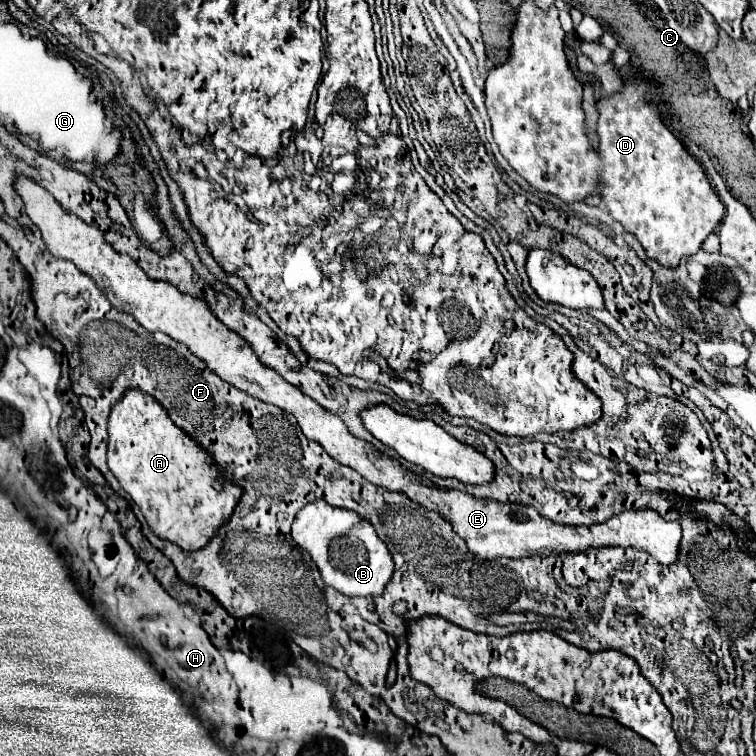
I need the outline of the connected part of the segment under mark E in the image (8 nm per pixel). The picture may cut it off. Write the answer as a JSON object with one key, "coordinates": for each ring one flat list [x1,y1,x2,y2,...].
{"coordinates":[[16,175,14,189,22,197,24,207,32,223,40,229,42,239,48,251,60,259,72,261,82,273,90,275,96,285,106,293,112,307,130,313,144,329,148,331,162,331,168,337,184,343,198,359,206,363,210,371,214,371,222,381,238,387,240,391,260,399,264,403,282,407,284,411,292,413,298,419,302,433,320,443,326,453,342,465,352,467,368,481,378,487,386,487,390,491,404,491,412,501,420,503,426,509,432,509,446,519,452,529,468,543,468,549,480,559,520,559,520,557,546,557,546,555,560,555,566,551,586,551,590,547,634,547,648,551,654,559,662,565,670,565,678,559,678,543,682,537,680,523,664,521,660,513,654,509,630,509,616,517,610,517,604,523,596,525,560,525,544,515,540,515,530,505,514,505,514,503,500,503,492,499,476,499,468,493,458,489,440,489,430,483,424,475,416,475,396,459,380,453,374,445,356,439,344,421,336,417,332,411,318,405,314,399,304,395,300,389,290,385,282,375,274,369,260,363,256,353,252,351,250,343,242,339,238,333,228,329,210,309,204,299,180,293,166,281,150,279,136,261,128,255,120,255,112,249,110,243,104,241,102,233,80,221,74,213,68,213,46,189,42,189,36,181]]}

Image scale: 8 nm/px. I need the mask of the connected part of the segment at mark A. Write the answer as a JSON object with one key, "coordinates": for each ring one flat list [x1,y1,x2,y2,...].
{"coordinates":[[126,389,108,417,108,467,132,495,150,529,192,553,208,545,228,521,242,489,224,481,214,457,172,423,164,407,140,389]]}

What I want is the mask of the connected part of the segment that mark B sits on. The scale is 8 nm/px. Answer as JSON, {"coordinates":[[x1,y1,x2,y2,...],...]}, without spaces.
{"coordinates":[[326,501,308,503,296,513,290,535,298,547,310,553,324,583,344,595,376,597,392,577,394,563,388,547,380,541,370,521,358,517,354,511,332,507]]}

